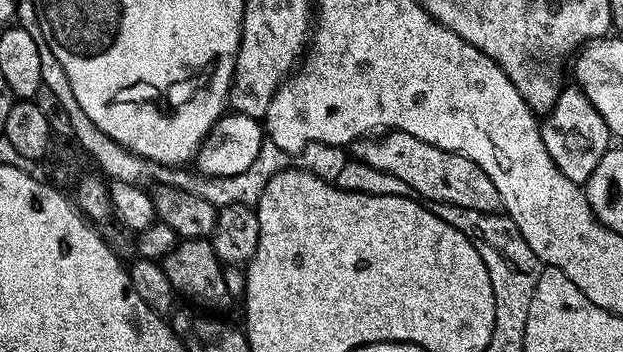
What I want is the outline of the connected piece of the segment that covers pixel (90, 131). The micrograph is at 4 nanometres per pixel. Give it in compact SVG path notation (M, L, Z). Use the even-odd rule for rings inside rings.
M44 51L41 55L41 75L44 88L50 91L67 115L69 125L76 137L74 137L76 144L84 152L90 154L92 161L99 166L104 176L111 181L129 183L130 185L140 187L150 185L149 183L151 183L152 185L150 186L153 187L161 186L162 188L181 190L193 195L201 195L201 199L209 199L209 203L213 203L217 207L224 205L249 205L255 207L258 206L269 179L273 179L273 175L277 175L282 169L292 168L292 154L281 151L281 147L277 147L277 143L268 140L264 140L261 151L257 151L257 159L253 159L253 164L250 165L249 171L241 171L241 175L205 177L196 175L194 170L191 172L189 171L190 168L187 167L161 165L155 160L145 160L135 153L128 152L126 148L118 145L109 135L105 135L93 123L89 115L81 110L81 105L74 98L73 89L69 85L69 79L65 75L64 68L61 67L57 57L49 51Z

